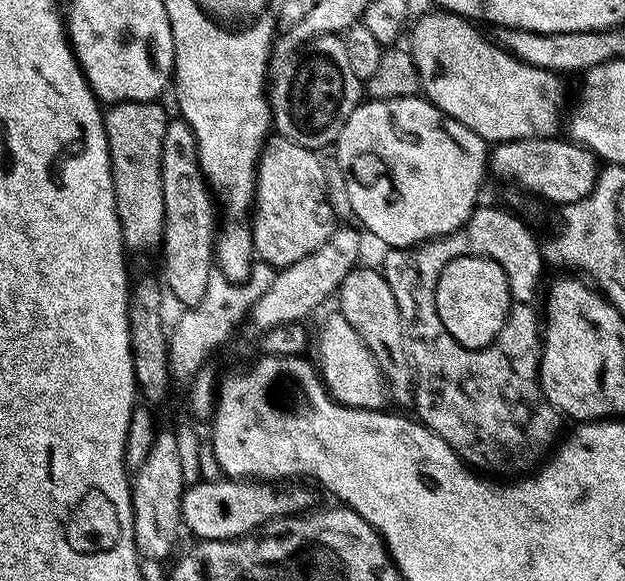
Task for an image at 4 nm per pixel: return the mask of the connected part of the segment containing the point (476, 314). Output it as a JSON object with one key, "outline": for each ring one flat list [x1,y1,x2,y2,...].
{"outline":[[464,255,443,268,435,287,436,306,447,332,468,349,486,348,503,328,512,304,509,280,497,261]]}

